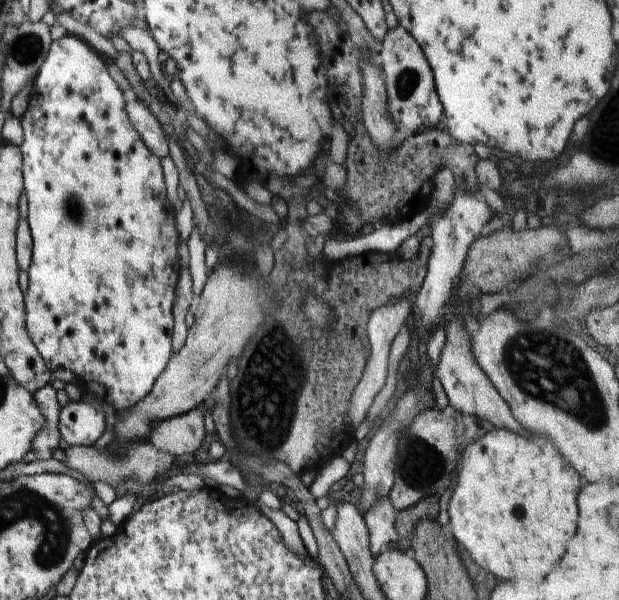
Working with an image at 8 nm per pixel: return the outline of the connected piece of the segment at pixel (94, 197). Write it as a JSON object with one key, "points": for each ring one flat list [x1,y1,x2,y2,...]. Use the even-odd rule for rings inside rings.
{"points":[[67,35,51,42,49,53,33,83,27,110,18,120,24,133,24,140,19,149,22,155,24,190,28,201,27,218,32,235,32,258,26,269,28,289,23,294,25,329,51,373,59,367,69,369,75,374,76,385,84,393,94,395,105,407,113,407,119,412,130,409,153,389,155,380,163,373,174,354,171,347,172,307,181,271,180,258,177,254,181,240,175,226,176,210,166,196,161,160,147,149,134,125,131,125,123,92,111,78,107,65,91,46,77,36]]}

